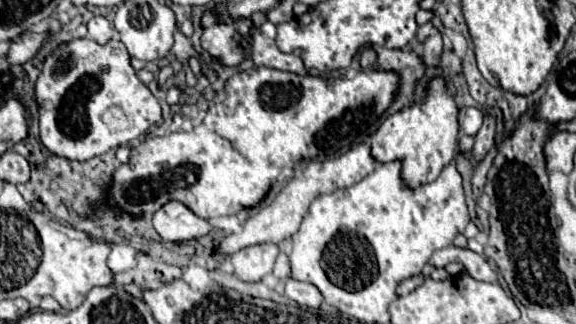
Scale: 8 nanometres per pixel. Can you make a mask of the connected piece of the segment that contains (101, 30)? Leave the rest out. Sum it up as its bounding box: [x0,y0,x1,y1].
[88,17,116,43]

